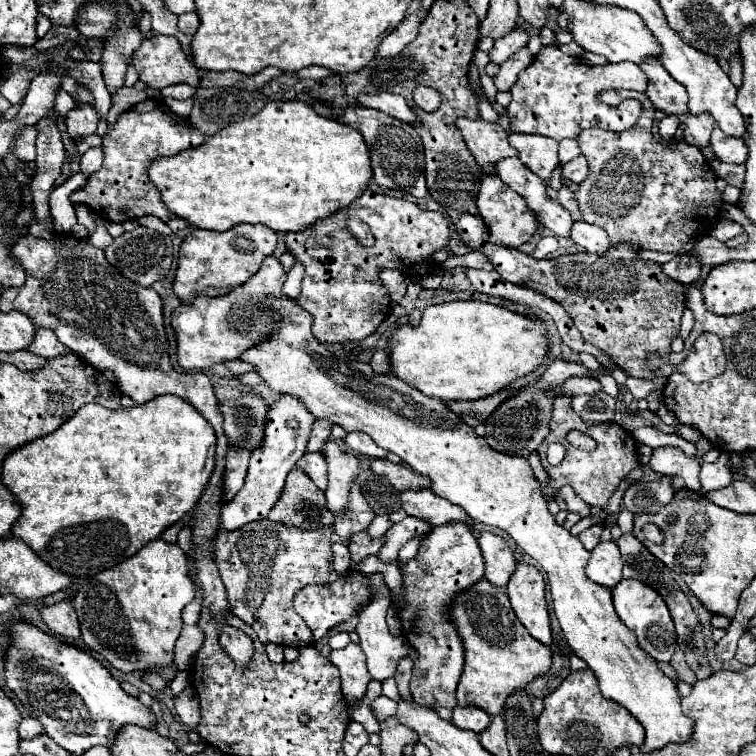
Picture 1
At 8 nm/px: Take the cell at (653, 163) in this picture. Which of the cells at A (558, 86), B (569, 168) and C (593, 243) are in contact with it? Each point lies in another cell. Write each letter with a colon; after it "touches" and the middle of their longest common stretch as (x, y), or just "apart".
A: touches (610, 130)
B: touches (587, 166)
C: touches (600, 228)

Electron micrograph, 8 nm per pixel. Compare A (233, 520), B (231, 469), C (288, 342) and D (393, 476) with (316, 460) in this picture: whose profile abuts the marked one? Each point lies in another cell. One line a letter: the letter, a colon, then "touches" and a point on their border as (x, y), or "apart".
A: touches (299, 459)
B: apart
C: apart
D: apart

